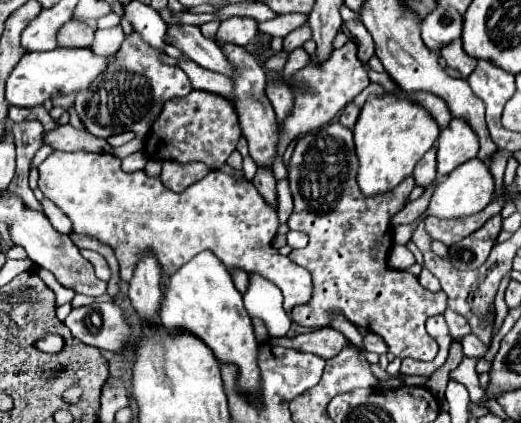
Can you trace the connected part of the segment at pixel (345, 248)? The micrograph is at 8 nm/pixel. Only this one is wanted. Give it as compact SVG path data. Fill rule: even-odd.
M339 122L323 126L321 130L317 130L317 134L305 134L295 144L295 152L289 162L289 176L287 176L295 200L295 210L287 224L291 230L305 232L309 236L309 244L303 250L293 250L289 254L289 260L311 272L313 298L309 304L295 306L291 318L299 326L327 328L331 326L331 316L339 312L349 322L353 322L353 326L379 334L389 346L389 352L397 358L415 358L415 360L435 358L439 348L435 346L433 338L425 332L425 320L429 316L437 316L445 312L447 308L445 294L429 292L419 284L417 276L407 274L406 271L397 272L387 266L387 252L393 246L389 220L397 210L405 206L405 200L411 194L415 182L411 176L407 176L399 186L395 186L395 190L375 196L363 196L363 192L357 186L357 166L359 164L353 144L353 132L351 128L341 126Z

